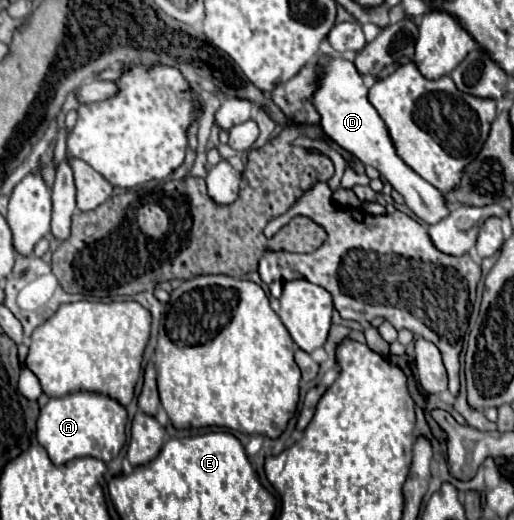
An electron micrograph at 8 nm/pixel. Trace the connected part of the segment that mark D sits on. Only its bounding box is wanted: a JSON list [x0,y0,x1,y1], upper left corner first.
[311,53,449,225]

